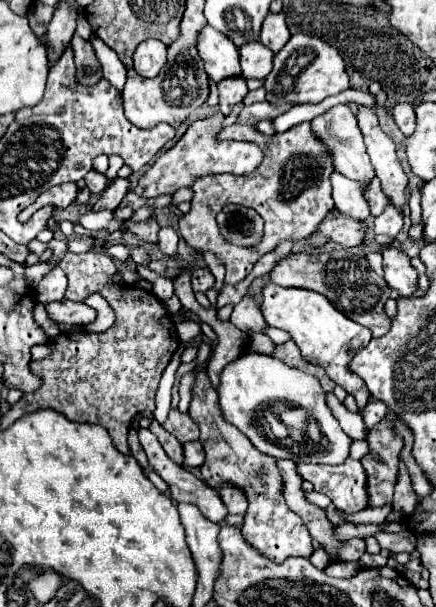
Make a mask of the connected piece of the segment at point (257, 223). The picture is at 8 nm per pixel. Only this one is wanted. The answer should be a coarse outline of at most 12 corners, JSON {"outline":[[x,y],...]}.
{"outline":[[252,208],[220,210],[220,234],[230,244],[254,246],[264,222]]}

